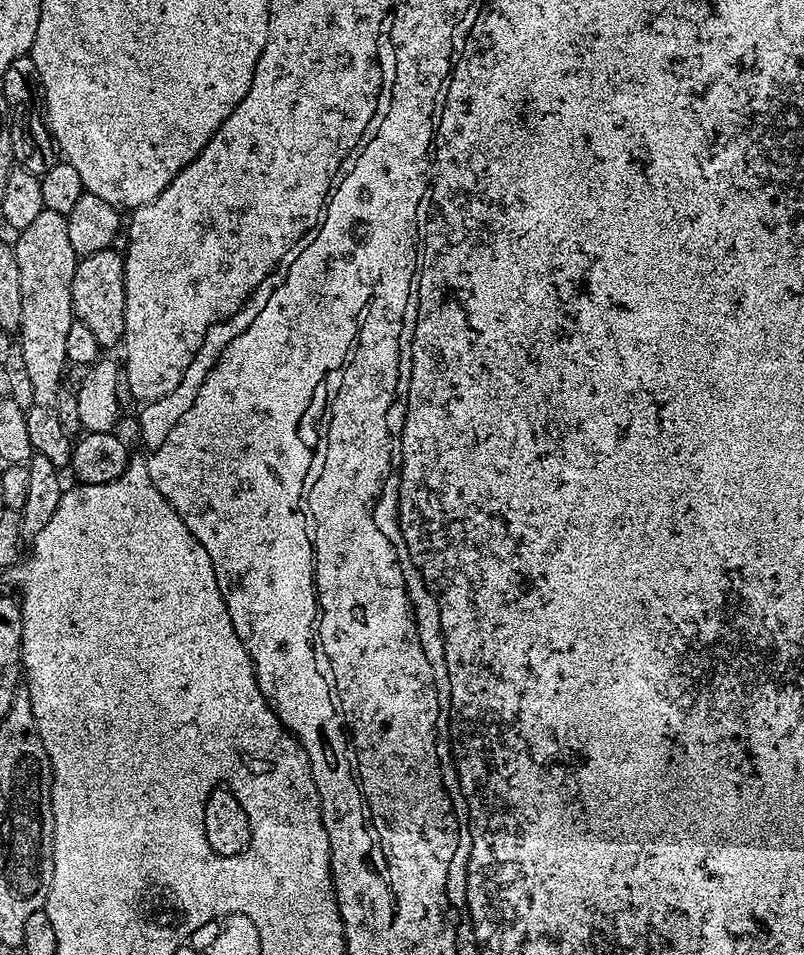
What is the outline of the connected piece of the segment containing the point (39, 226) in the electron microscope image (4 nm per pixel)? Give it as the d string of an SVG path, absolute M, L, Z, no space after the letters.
M45 208L38 218L34 218L31 226L19 229L17 240L14 240L16 257L18 258L19 277L22 290L22 320L18 331L18 342L22 346L22 358L26 362L26 374L30 374L30 386L34 386L34 402L27 408L26 427L30 429L30 442L33 453L50 458L54 466L67 469L72 463L73 437L62 430L59 421L56 399L61 391L60 379L64 376L64 368L68 364L66 358L66 333L74 323L72 314L72 283L78 257L74 246L70 246L70 230L68 217L54 210Z

